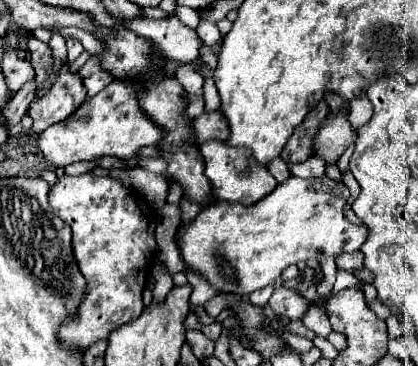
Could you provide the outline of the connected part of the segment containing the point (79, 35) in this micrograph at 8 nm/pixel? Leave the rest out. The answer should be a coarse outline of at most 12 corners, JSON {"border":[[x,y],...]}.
{"border":[[61,28],[51,30],[61,32],[63,38],[79,40],[91,55],[103,51],[103,43],[81,28]]}

